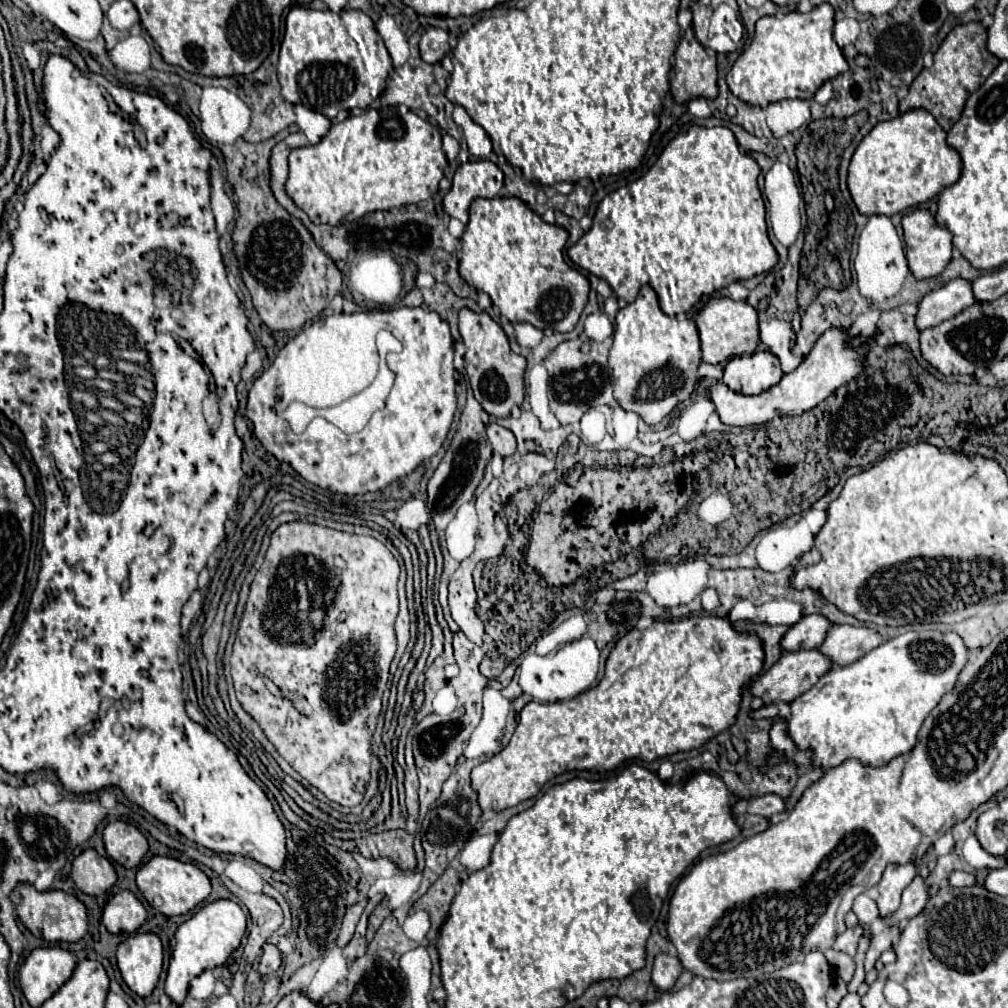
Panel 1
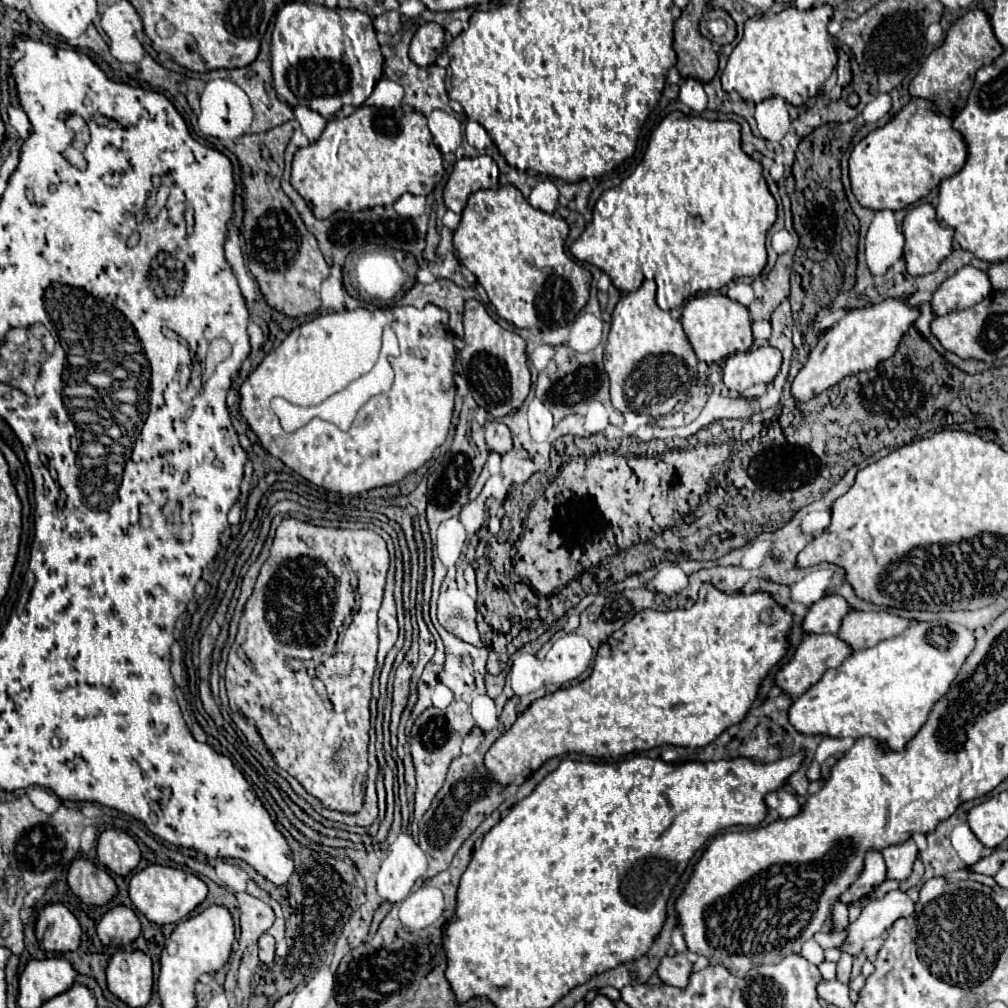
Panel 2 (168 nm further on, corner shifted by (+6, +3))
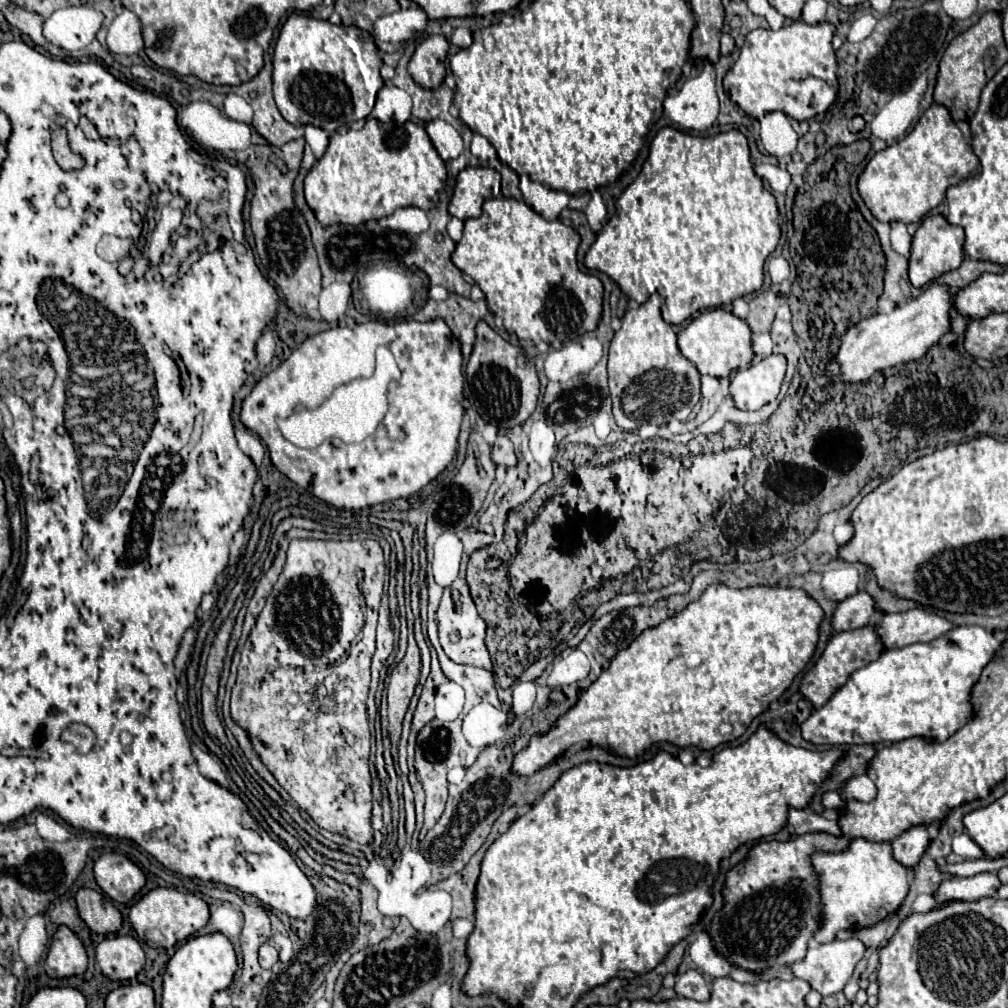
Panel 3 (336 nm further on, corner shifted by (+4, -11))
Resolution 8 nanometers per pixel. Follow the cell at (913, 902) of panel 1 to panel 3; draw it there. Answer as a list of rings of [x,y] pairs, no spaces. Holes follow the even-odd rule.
[[[858,938],[834,940],[830,944],[814,944],[814,946],[808,948],[806,958],[792,966],[792,972],[794,972],[796,978],[810,982],[810,986],[814,990],[818,990],[822,996],[828,996],[828,994],[840,992],[848,984],[848,980],[854,974],[856,964],[864,958],[864,954],[866,954],[866,946]]]

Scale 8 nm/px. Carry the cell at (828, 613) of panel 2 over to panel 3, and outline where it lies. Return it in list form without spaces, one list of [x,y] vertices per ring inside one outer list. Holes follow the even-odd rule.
[[[858,592],[836,606],[830,622],[832,630],[850,632],[852,628],[864,628],[870,624],[874,612],[876,612],[874,600],[866,592]]]

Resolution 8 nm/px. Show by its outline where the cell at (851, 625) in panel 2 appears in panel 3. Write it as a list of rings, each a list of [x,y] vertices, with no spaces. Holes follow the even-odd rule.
[[[908,610],[904,614],[886,614],[874,624],[884,648],[902,648],[914,642],[930,642],[946,634],[952,624],[926,610]]]

